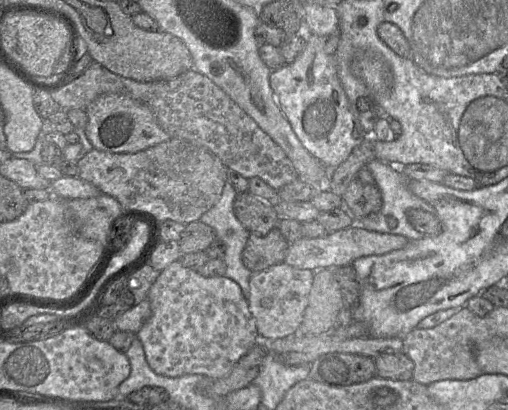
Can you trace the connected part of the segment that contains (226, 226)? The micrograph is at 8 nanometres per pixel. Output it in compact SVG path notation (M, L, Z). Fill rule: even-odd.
M227 180L217 203L200 218L216 233L216 238L225 245L223 261L226 264L224 277L236 282L248 301L249 280L252 272L245 267L242 253L250 232L238 221L234 214L233 203L237 192Z

